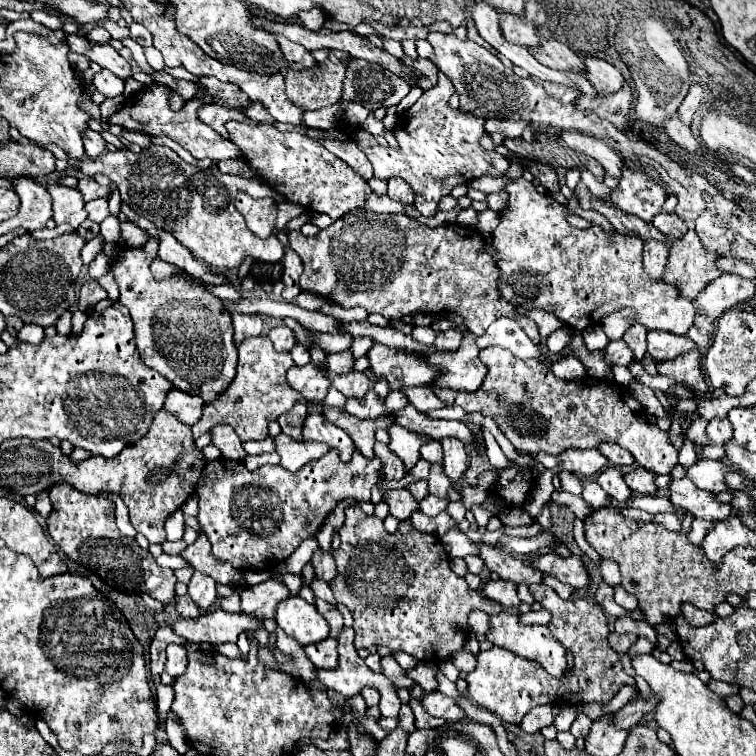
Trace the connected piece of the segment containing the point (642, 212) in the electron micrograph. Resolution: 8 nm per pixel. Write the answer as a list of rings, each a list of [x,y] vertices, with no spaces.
[[[623,168],[619,186],[611,192],[611,206],[627,214],[633,214],[649,224],[653,216],[661,212],[665,198],[665,188],[659,186],[653,178],[649,178],[643,172]]]

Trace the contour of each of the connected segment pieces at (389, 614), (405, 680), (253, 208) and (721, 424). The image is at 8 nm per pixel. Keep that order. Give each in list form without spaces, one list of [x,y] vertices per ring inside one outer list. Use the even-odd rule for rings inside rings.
[[[349,506],[345,508],[345,522],[339,528],[341,546],[333,552],[337,564],[337,578],[329,584],[337,602],[345,604],[353,614],[353,628],[355,628],[355,648],[371,648],[371,646],[387,646],[393,654],[407,652],[419,662],[445,662],[451,658],[453,652],[461,650],[469,626],[467,618],[471,610],[485,610],[487,614],[497,614],[503,610],[499,602],[481,596],[477,590],[471,590],[465,578],[459,578],[449,568],[449,554],[445,552],[439,536],[431,532],[419,532],[413,524],[401,522],[397,532],[389,534],[383,528],[383,520],[367,516],[361,508]],[[371,596],[401,596],[395,606],[375,606],[371,604]]]
[[[393,656],[381,658],[381,668],[383,668],[383,674],[385,674],[397,688],[409,688],[409,686],[413,686],[413,680],[411,680],[409,676],[405,676],[403,668],[395,662]]]
[[[239,192],[235,198],[237,210],[245,216],[247,226],[259,236],[259,238],[269,238],[275,232],[275,218],[277,212],[273,210],[273,200],[271,198],[259,198],[253,200],[249,194]]]
[[[715,418],[715,420],[709,422],[707,438],[709,438],[711,444],[725,444],[725,442],[731,440],[731,436],[733,436],[733,430],[731,430],[731,424],[729,424],[727,418],[725,420]]]

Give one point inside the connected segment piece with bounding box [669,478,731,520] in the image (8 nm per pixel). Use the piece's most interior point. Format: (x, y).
(684, 493)

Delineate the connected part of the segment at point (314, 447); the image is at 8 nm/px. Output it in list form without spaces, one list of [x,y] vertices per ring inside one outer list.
[[[279,434],[273,438],[275,450],[281,456],[281,466],[295,472],[309,460],[317,460],[323,454],[329,452],[329,446],[317,444],[317,442],[295,442],[285,434]]]

